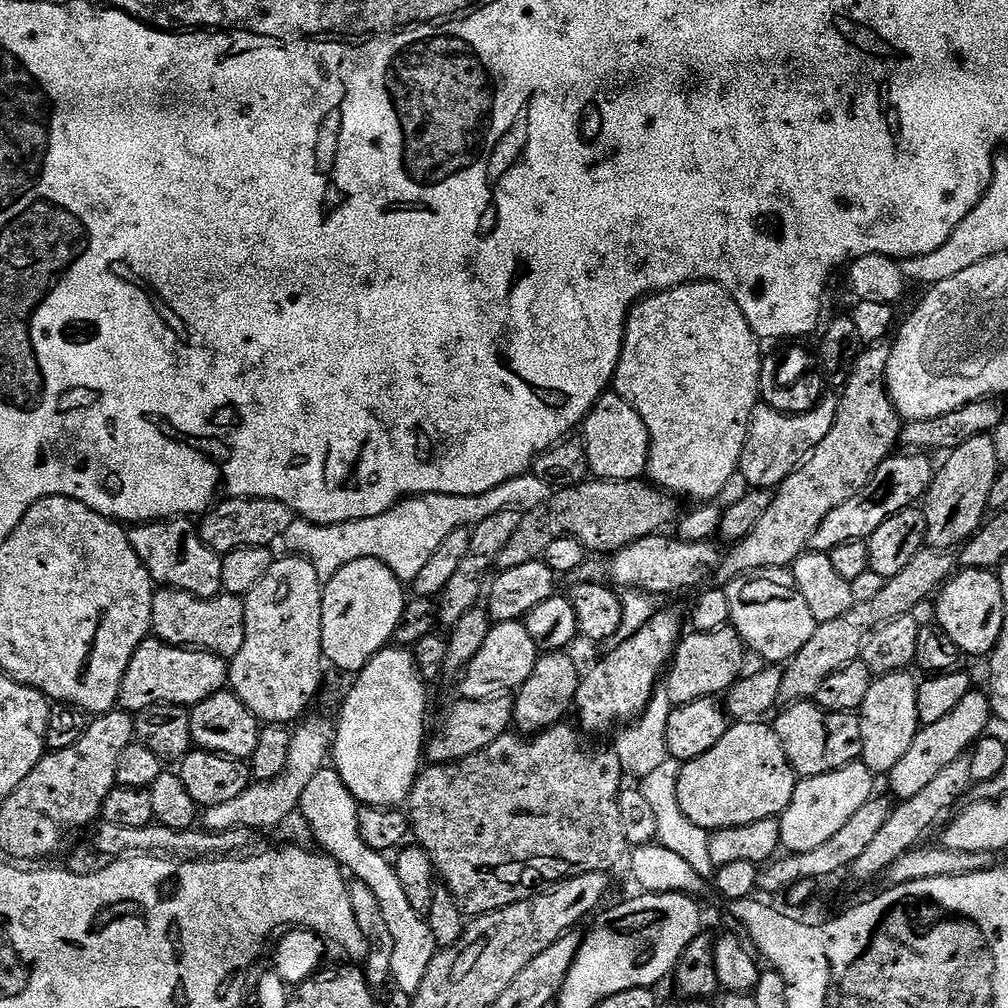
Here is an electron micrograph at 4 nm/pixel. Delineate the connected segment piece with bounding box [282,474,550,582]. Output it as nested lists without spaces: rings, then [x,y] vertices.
[[[525,474],[502,482],[502,486],[494,486],[494,490],[486,490],[486,494],[451,496],[432,492],[429,496],[410,496],[395,504],[390,510],[378,514],[378,518],[362,518],[341,524],[315,524],[309,520],[296,518],[293,519],[290,530],[286,530],[282,544],[283,547],[288,547],[285,549],[289,553],[306,557],[314,566],[314,570],[318,570],[321,582],[327,582],[334,574],[338,574],[342,566],[358,562],[362,558],[381,560],[400,581],[414,582],[418,574],[422,574],[422,566],[426,566],[426,562],[434,558],[434,550],[438,550],[438,546],[442,546],[442,542],[446,542],[449,534],[454,534],[454,530],[472,528],[490,518],[490,514],[498,514],[507,508],[515,508],[521,513],[529,512],[534,506],[542,506],[542,502],[548,499],[549,495],[549,485],[545,484],[542,478],[538,478],[535,474]]]

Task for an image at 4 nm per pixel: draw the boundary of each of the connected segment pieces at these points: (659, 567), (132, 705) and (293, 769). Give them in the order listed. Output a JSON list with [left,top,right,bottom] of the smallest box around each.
[[570,534,722,598],[119,638,229,714],[203,716,336,832]]

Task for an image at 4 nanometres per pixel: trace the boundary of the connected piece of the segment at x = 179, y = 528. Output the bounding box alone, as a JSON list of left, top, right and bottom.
[127,518,224,600]

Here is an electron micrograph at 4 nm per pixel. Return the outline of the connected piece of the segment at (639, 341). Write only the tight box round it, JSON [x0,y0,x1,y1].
[614,280,762,502]

